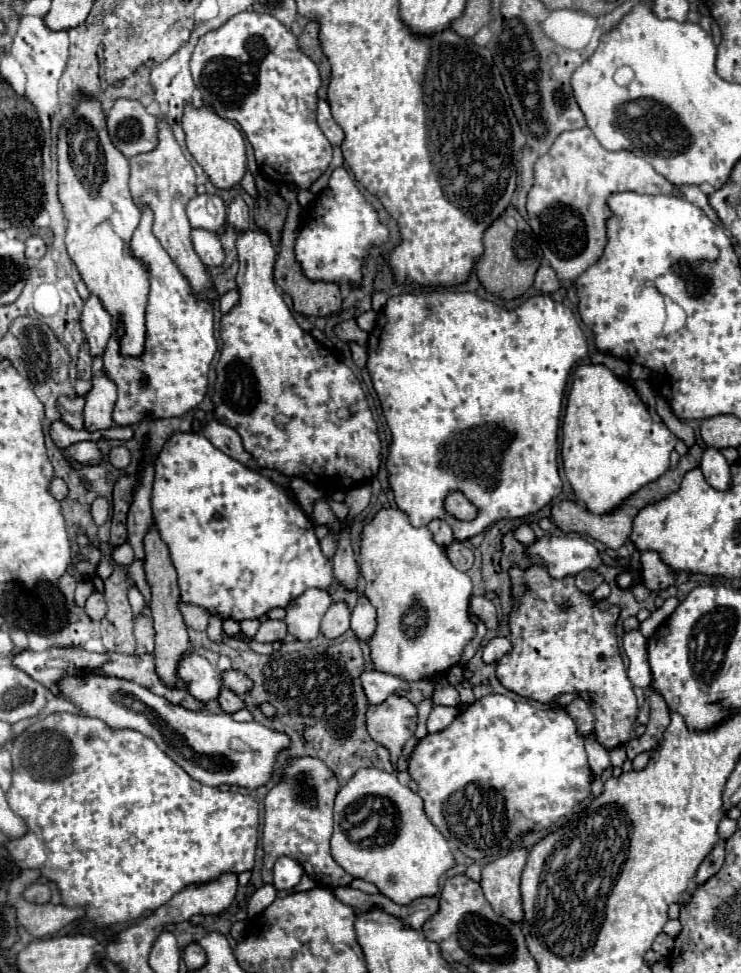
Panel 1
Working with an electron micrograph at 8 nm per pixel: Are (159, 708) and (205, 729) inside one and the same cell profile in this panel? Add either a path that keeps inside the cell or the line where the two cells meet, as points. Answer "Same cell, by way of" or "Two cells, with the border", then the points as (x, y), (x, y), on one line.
Same cell, by way of (183, 716)

